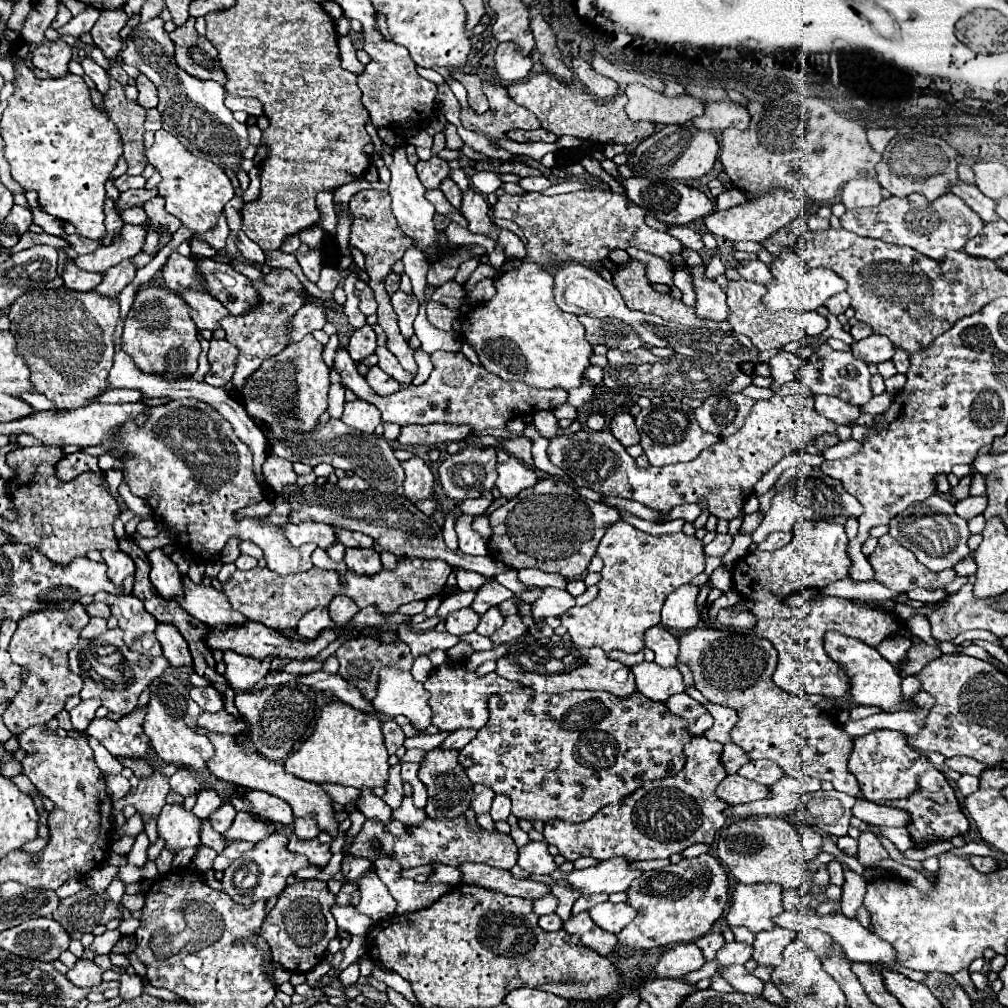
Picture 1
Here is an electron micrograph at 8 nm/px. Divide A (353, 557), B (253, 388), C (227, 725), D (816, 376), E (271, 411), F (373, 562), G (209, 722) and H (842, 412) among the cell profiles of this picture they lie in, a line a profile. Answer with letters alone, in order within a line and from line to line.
A F
B E
C G
D
H

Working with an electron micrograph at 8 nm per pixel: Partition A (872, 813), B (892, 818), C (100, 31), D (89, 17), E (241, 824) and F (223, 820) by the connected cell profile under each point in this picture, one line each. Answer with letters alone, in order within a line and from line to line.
A B
C
D
E
F

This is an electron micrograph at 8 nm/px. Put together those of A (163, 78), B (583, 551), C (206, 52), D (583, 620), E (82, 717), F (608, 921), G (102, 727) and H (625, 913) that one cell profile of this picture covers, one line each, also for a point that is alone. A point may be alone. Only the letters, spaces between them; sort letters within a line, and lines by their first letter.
A
B
C
D
E
F H
G

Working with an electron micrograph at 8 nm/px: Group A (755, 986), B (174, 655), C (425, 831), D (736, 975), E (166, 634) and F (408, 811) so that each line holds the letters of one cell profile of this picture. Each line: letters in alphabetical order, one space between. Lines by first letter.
A D
B E
C
F

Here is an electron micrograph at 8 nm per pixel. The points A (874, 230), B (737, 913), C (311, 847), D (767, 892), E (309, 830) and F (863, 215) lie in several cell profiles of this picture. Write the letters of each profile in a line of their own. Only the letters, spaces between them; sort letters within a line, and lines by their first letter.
A F
B D
C
E

